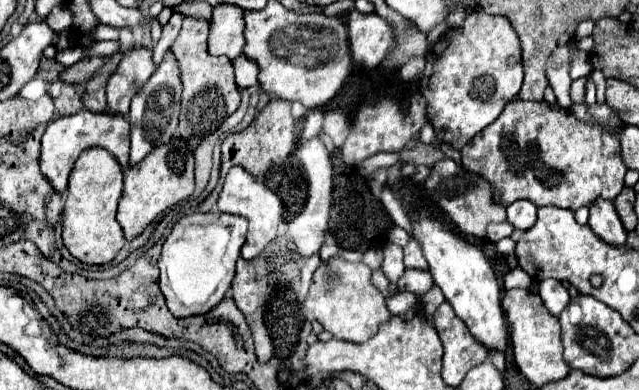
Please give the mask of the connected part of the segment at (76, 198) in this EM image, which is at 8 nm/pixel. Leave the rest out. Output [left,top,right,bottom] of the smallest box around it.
[63,148,125,264]

